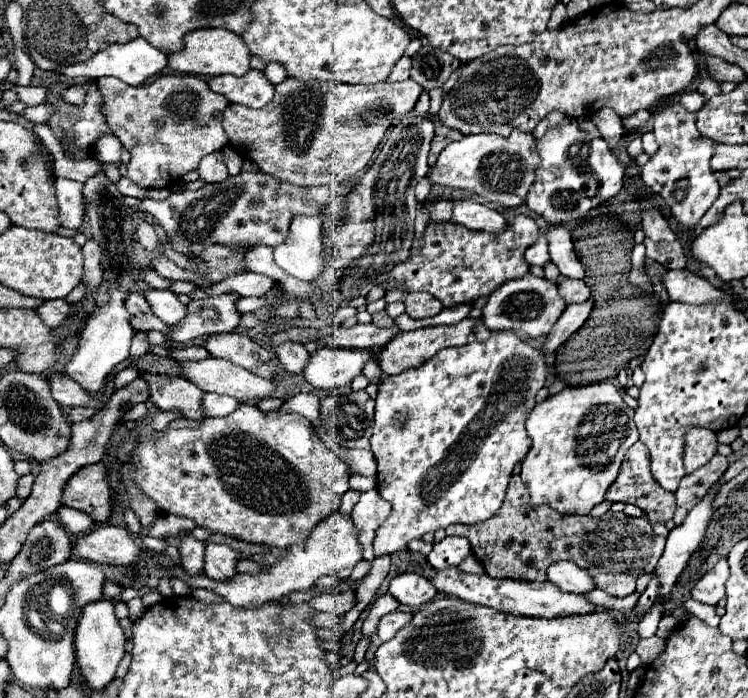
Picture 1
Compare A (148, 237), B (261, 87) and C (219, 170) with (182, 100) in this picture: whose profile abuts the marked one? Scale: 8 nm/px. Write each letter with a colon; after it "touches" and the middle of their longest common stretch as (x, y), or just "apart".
A: apart
B: touches (218, 93)
C: touches (206, 154)

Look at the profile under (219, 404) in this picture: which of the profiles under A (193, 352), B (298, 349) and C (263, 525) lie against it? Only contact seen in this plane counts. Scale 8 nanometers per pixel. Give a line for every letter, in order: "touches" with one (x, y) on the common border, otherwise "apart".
A: apart
B: apart
C: touches (225, 415)

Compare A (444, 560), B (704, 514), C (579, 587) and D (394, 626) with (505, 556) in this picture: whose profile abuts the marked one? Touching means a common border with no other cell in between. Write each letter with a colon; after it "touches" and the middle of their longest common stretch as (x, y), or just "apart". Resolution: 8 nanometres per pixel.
A: touches (465, 538)
B: touches (662, 553)
C: touches (576, 565)
D: apart

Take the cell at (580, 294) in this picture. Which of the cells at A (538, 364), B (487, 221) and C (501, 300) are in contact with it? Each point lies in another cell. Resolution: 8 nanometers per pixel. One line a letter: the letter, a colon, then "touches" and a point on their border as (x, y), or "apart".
A: apart
B: apart
C: touches (559, 295)

